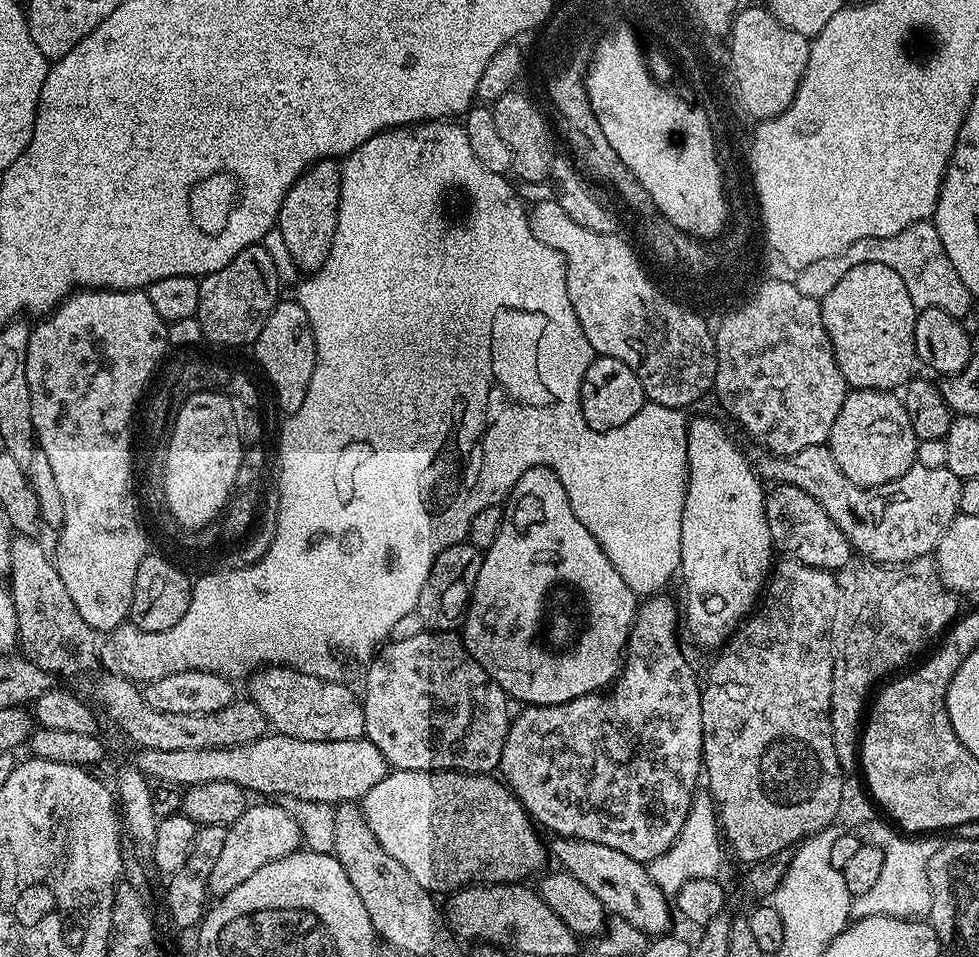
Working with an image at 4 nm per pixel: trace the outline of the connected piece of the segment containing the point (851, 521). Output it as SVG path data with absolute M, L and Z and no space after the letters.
M819 444L806 446L806 450L798 450L791 458L764 454L754 467L765 481L806 490L834 518L834 526L846 534L853 553L879 564L905 564L935 553L937 542L960 511L961 479L947 466L931 469L915 463L894 482L863 488L838 470L838 462L834 462L834 454L830 454L827 444Z

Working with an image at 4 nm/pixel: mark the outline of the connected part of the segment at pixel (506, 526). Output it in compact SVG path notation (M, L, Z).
M531 468L523 472L502 507L504 517L498 530L498 538L494 538L490 547L483 549L478 578L472 587L472 598L468 601L468 611L462 621L464 645L467 646L469 654L480 663L482 670L486 670L486 674L490 674L490 678L494 678L494 682L498 682L498 686L502 686L509 698L513 701L521 700L519 703L524 706L561 704L591 692L607 689L620 674L624 649L628 647L628 636L632 633L632 623L636 620L636 593L630 590L630 586L626 586L626 582L622 582L622 576L618 574L618 570L614 570L610 558L606 558L594 534L590 534L590 530L586 530L586 526L582 526L582 522L574 518L574 510L570 510L570 498L566 498L566 486L562 486L554 470Z

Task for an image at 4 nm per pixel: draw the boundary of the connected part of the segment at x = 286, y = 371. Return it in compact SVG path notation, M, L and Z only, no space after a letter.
M281 299L276 309L266 318L266 326L258 334L254 345L256 360L262 371L268 375L272 388L276 391L276 400L284 414L291 414L302 406L306 390L310 390L310 378L316 365L316 343L306 310L295 299Z

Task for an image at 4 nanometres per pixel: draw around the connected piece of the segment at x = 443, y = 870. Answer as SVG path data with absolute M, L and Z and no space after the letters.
M392 770L389 771L386 778L382 778L382 782L378 782L376 786L370 786L368 793L362 797L362 811L366 826L370 826L374 838L378 840L378 846L382 846L382 850L386 850L386 854L390 854L390 858L398 858L398 862L402 862L402 866L406 866L410 878L414 878L414 882L418 882L418 886L422 886L426 891L433 894L439 894L439 892L451 894L457 888L470 884L511 884L520 882L525 879L523 876L528 876L531 872L536 871L536 873L539 873L545 867L543 864L544 856L546 860L546 844L540 841L539 834L541 835L541 833L538 831L537 825L529 816L527 810L520 804L520 801L512 795L511 788L492 774L478 772L402 772Z

